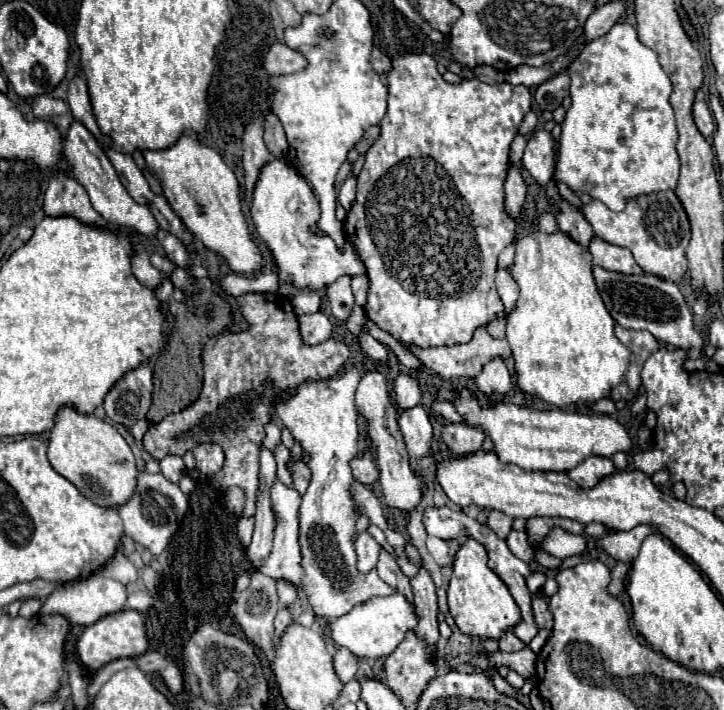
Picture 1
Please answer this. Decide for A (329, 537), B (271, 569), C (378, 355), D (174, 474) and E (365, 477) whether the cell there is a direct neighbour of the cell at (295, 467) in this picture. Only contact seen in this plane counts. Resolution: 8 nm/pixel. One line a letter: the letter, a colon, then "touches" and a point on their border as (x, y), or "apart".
A: touches (310, 478)
B: touches (296, 489)
C: apart
D: apart
E: apart

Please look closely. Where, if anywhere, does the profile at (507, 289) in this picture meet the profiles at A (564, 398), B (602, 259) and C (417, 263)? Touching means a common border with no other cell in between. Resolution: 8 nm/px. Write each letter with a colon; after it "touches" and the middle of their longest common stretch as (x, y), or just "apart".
A: touches (518, 290)
B: apart
C: touches (498, 292)

